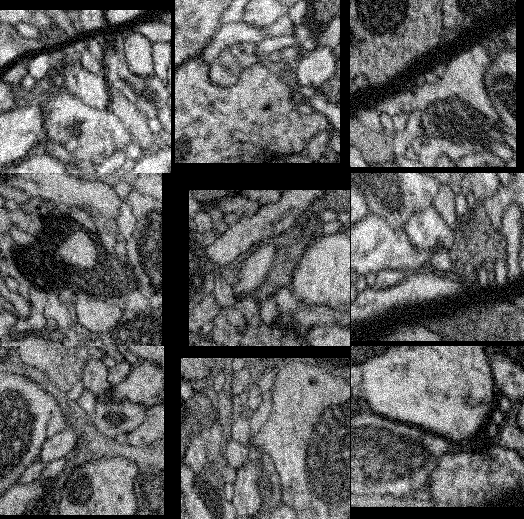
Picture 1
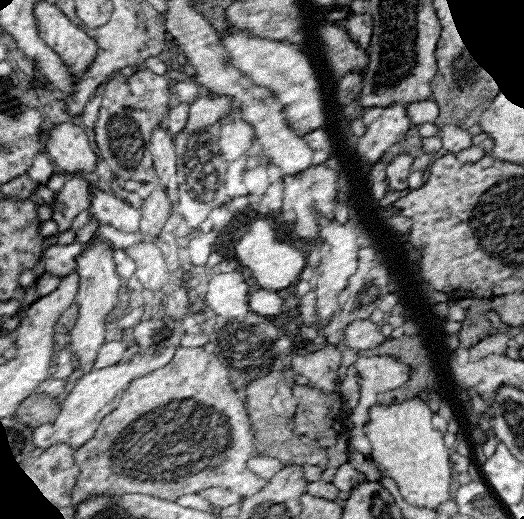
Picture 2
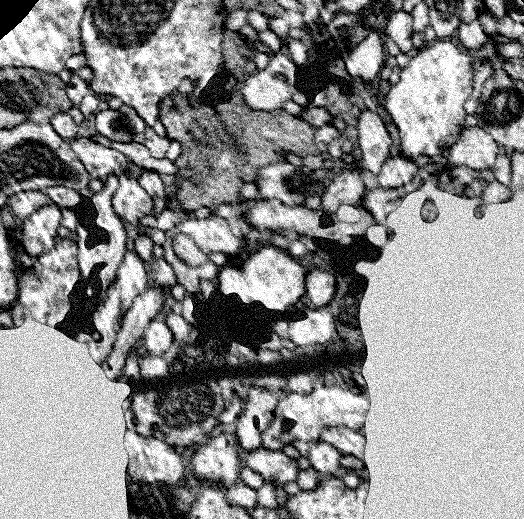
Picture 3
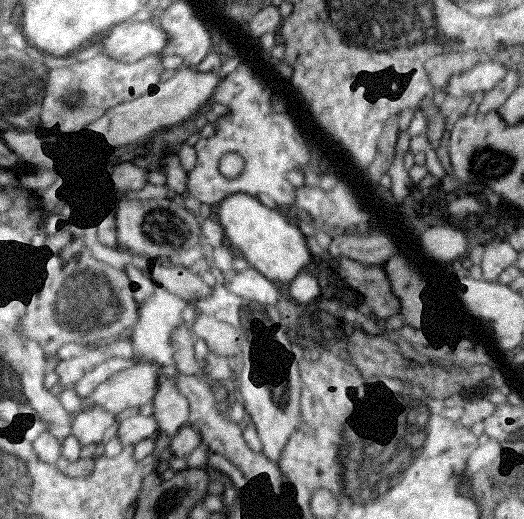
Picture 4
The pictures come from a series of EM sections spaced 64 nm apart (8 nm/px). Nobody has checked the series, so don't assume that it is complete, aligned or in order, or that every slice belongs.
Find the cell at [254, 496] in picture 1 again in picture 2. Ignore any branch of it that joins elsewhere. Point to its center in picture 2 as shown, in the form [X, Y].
[49, 386]

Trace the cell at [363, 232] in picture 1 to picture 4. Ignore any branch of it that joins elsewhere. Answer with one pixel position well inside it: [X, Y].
[130, 42]

